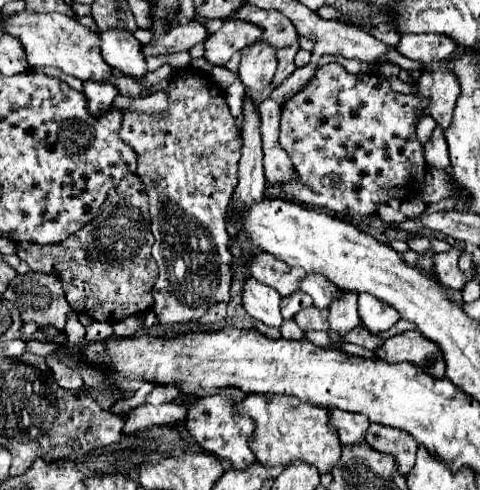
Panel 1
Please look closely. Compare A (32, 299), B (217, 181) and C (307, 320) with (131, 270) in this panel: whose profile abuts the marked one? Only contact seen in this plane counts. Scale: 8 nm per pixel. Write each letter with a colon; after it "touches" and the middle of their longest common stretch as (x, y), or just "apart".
A: touches (59, 282)
B: touches (152, 235)
C: apart

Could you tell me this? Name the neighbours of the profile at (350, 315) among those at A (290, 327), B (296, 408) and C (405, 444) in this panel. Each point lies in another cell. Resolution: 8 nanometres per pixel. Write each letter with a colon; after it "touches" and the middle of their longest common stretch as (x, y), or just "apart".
A: apart
B: apart
C: apart

